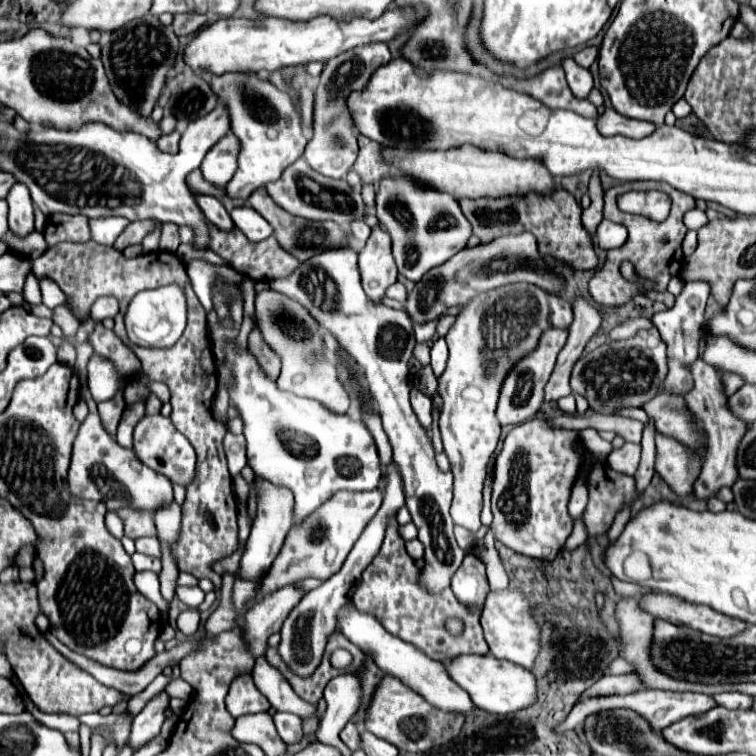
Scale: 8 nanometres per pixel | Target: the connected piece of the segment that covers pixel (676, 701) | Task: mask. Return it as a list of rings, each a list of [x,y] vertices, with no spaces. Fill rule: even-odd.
[[[639,690],[633,694],[623,694],[623,696],[611,696],[611,698],[591,698],[591,702],[583,702],[583,706],[573,706],[573,710],[569,712],[569,716],[555,728],[555,734],[565,734],[569,730],[575,730],[575,726],[579,726],[587,716],[597,714],[601,710],[611,710],[611,708],[629,708],[635,710],[637,714],[641,714],[651,730],[655,730],[657,734],[667,728],[673,722],[679,722],[687,716],[701,716],[713,708],[717,708],[717,702],[713,700],[713,696],[707,694],[697,694],[697,692],[667,692],[667,690]]]

